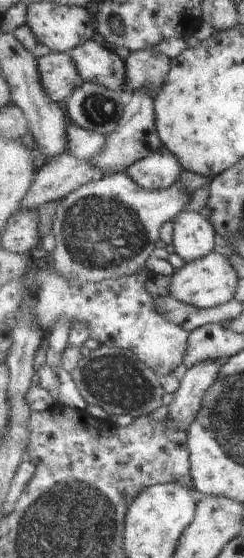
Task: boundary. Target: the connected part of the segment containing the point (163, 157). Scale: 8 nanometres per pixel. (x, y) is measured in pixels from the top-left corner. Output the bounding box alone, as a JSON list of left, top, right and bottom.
[127,147,183,191]

